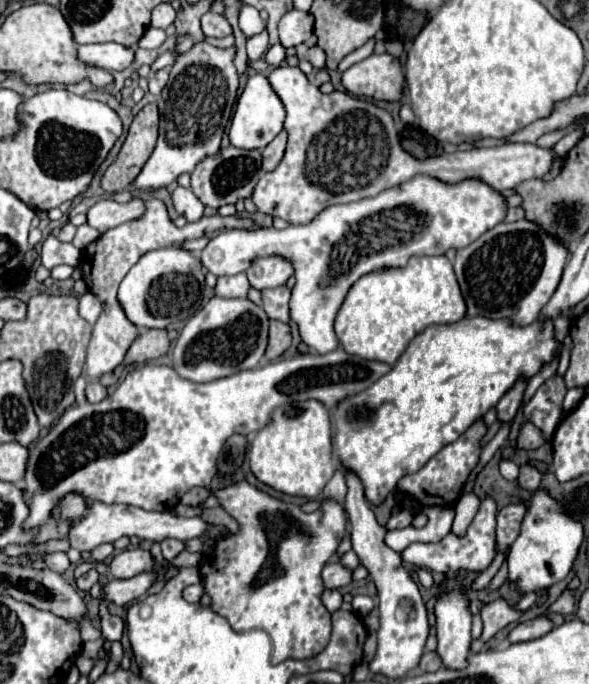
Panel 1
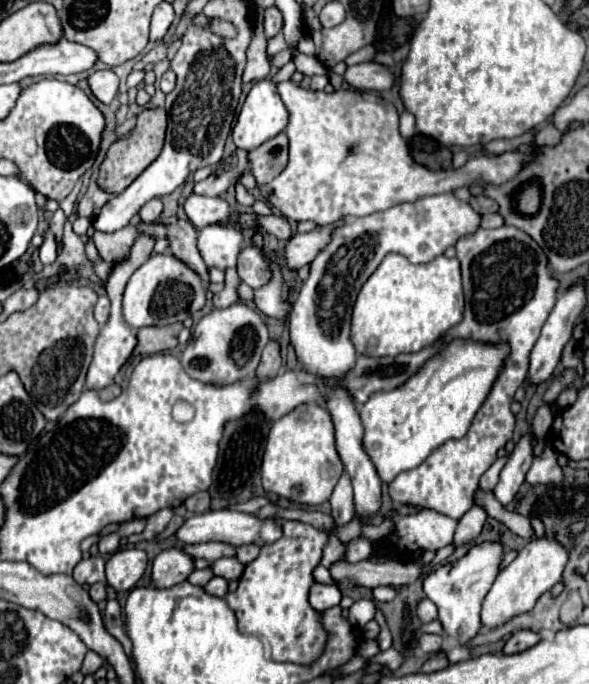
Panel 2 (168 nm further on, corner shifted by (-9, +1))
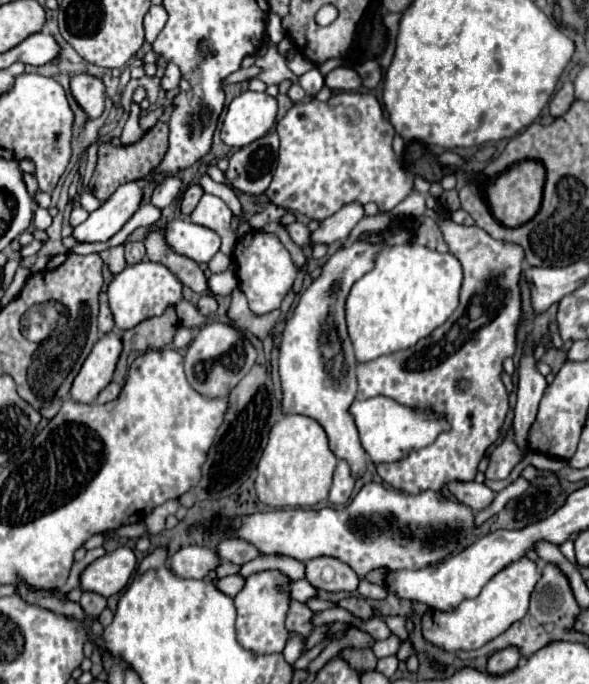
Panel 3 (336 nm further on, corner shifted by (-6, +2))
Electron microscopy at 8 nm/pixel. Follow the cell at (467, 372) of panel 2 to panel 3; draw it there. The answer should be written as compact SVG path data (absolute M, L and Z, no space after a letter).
M375 396L363 402L355 400L351 406L351 414L357 424L361 444L375 466L385 462L399 462L407 458L407 454L411 454L413 450L429 446L441 432L449 430L449 422L439 414L435 414L435 410L419 410L403 406L387 396Z

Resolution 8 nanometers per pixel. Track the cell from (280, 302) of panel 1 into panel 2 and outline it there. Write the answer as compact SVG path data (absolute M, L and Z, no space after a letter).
M266 253L268 269L272 271L273 278L266 285L254 289L254 305L260 313L284 319L288 313L288 303L282 299L283 277L280 264L274 259L274 253Z

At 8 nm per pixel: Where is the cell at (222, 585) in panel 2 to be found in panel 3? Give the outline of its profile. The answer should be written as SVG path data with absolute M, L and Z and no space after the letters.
M235 574L235 576L225 576L225 578L219 578L219 580L215 582L215 586L217 586L223 594L227 594L227 596L231 596L231 598L243 588L243 584L245 584L245 578L239 576L239 574Z

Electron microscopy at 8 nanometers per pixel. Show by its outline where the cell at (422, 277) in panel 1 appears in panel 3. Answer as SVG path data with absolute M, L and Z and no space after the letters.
M417 242L383 248L375 268L353 284L345 304L349 338L357 362L407 350L447 322L459 306L461 278L461 264L451 252L439 254Z

